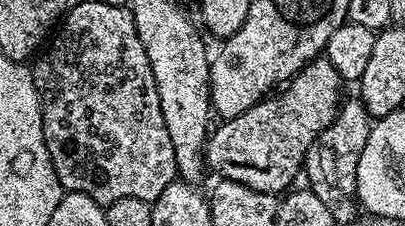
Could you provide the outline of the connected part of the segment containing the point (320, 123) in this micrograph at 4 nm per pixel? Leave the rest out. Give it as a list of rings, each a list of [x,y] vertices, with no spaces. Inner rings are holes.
[[[327,58],[312,59],[282,88],[283,95],[264,98],[256,107],[251,107],[235,119],[226,120],[231,127],[229,131],[222,131],[216,126],[210,132],[205,148],[206,166],[220,171],[222,178],[244,183],[251,190],[286,192],[294,184],[291,182],[295,174],[298,171],[300,174],[307,150],[315,138],[339,116],[345,99],[343,87],[345,80]],[[239,167],[248,167],[251,171],[239,171]]]

